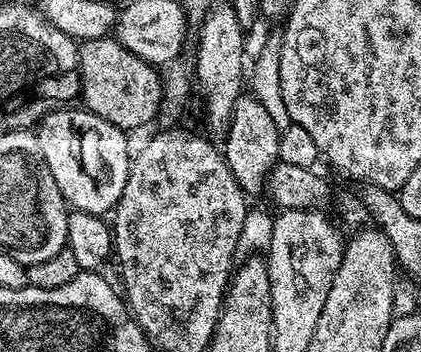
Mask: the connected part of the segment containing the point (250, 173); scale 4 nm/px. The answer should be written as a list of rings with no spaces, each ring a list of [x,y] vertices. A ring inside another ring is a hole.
[[[251,95],[238,98],[231,111],[229,129],[223,134],[223,152],[231,175],[235,175],[235,183],[239,183],[246,195],[253,195],[260,189],[262,192],[266,188],[269,172],[277,166],[279,160],[280,134],[275,119],[267,115],[267,107],[263,107],[263,103],[259,103]]]

